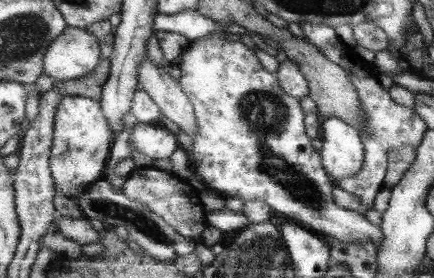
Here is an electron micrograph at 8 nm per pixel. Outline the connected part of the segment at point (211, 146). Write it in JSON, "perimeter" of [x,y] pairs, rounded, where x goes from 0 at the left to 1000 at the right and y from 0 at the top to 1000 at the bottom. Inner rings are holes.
{"perimeter":[[[502,104],[482,129],[475,129],[475,137],[456,140],[452,158],[435,165],[419,194],[419,277],[412,291],[426,338],[431,338],[447,374],[456,424],[454,478],[449,478],[449,493],[445,493],[445,529],[440,529],[440,540],[431,550],[440,554],[440,583],[449,590],[454,619],[465,640],[470,673],[500,680],[505,691],[514,691],[523,712],[555,712],[560,727],[606,719],[606,727],[615,727],[631,759],[647,766],[650,777],[661,784],[664,795],[684,799],[694,806],[698,820],[714,820],[717,831],[733,835],[735,845],[749,849],[749,856],[767,853],[776,867],[793,867],[795,874],[857,863],[871,888],[878,888],[887,863],[887,838],[876,809],[855,806],[855,799],[841,784],[839,766],[818,763],[818,755],[804,755],[776,737],[774,712],[770,709],[776,662],[749,615],[740,543],[730,554],[726,532],[721,532],[721,518],[717,518],[719,496],[712,493],[710,468],[703,464],[705,410],[698,406],[691,360],[666,345],[666,338],[650,324],[636,270],[624,266],[624,259],[601,230],[597,205],[585,194],[583,180],[551,147],[528,151],[528,144],[518,137],[523,122],[516,104]]]}

